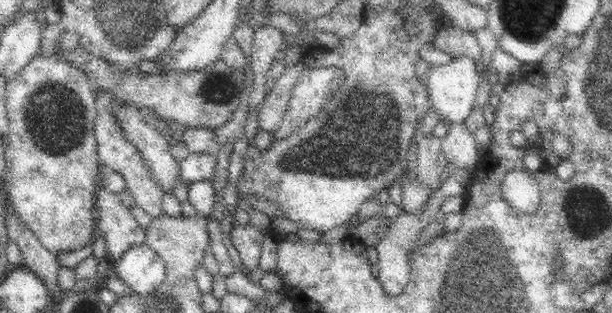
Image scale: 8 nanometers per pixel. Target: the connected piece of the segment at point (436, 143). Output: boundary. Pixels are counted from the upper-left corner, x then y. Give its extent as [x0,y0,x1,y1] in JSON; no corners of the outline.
[417,132,442,194]

